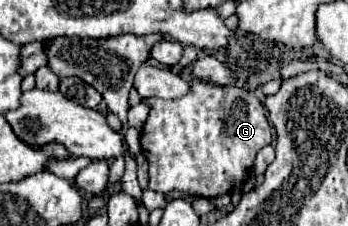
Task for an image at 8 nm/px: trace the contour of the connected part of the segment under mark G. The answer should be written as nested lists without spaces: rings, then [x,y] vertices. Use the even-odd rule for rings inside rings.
[[[193,79],[191,91],[181,99],[165,101],[149,97],[141,101],[149,105],[149,115],[141,129],[141,147],[149,161],[149,189],[159,193],[177,190],[205,199],[231,193],[233,183],[239,185],[249,179],[257,151],[271,143],[271,125],[267,121],[265,107],[251,91],[241,87],[221,87]]]

